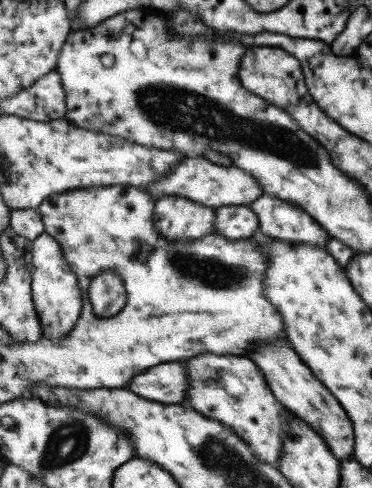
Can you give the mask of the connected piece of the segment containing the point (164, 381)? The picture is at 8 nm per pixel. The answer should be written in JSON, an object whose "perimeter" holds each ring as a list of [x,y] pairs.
{"perimeter":[[[172,362],[148,369],[125,388],[155,402],[184,404],[192,385],[188,379],[188,367],[182,362]]]}

